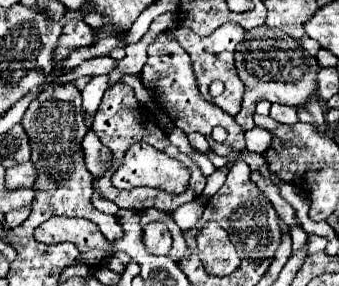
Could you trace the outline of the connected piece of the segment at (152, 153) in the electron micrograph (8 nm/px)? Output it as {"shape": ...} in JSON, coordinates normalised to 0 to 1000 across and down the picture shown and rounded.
{"shape":[[[395,500],[378,535],[366,542],[366,563],[354,591],[336,605],[330,640],[348,661],[389,661],[389,654],[460,654],[478,668],[496,668],[507,682],[531,682],[560,647],[560,598],[519,556],[484,542],[478,528],[460,528],[454,514],[437,514],[431,500]]]}

